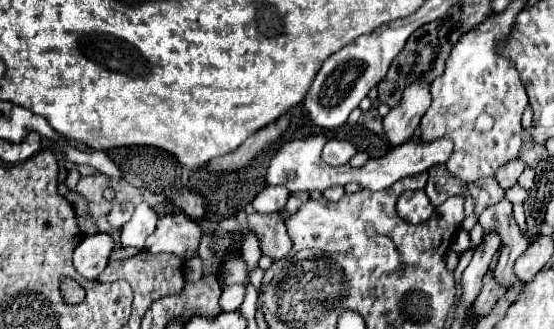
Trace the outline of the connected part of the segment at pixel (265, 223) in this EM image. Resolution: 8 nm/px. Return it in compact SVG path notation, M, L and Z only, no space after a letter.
M253 213L253 215L249 215L247 229L257 233L263 253L271 255L273 259L283 259L289 253L291 239L287 235L283 219L277 213L271 213L271 215Z

